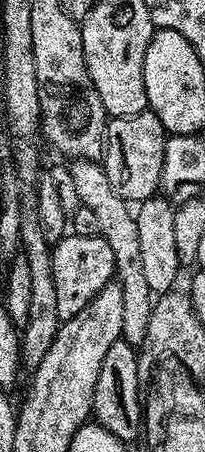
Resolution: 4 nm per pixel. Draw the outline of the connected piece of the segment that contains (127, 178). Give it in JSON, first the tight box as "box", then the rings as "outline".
{"box":[100,110,168,202],"outline":[[[149,110],[131,116],[116,116],[106,121],[104,155],[100,163],[106,170],[108,182],[127,202],[141,202],[155,195],[162,182],[164,150],[168,133],[160,118]]]}

